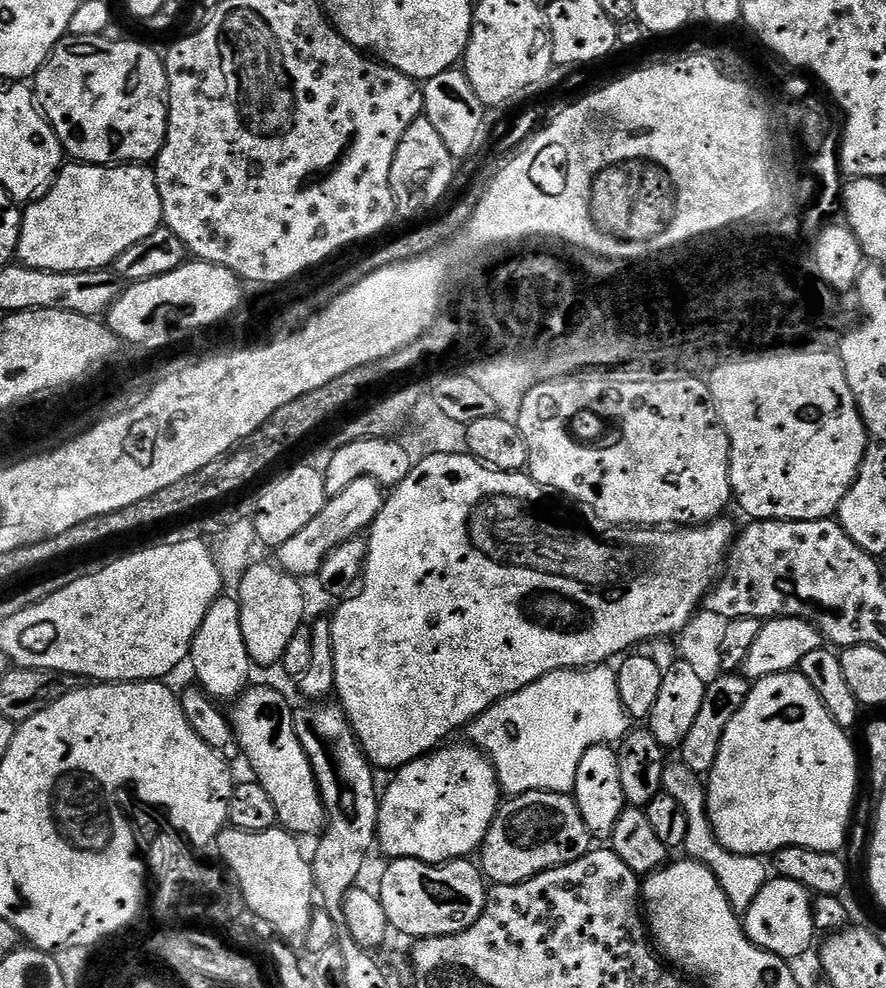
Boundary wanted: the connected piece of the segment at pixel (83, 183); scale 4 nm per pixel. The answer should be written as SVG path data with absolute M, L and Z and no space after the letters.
M68 162L61 167L52 188L40 200L33 200L31 204L23 209L24 221L20 227L20 250L18 253L19 263L26 268L34 270L50 270L51 272L98 272L115 265L116 260L125 252L130 250L142 238L150 238L164 224L164 207L155 171L151 167L142 164L117 164L109 166L107 164L81 164L79 162Z

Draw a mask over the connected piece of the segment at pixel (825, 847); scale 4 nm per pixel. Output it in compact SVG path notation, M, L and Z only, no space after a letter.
M799 671L762 676L755 683L749 687L746 702L736 711L730 726L726 728L726 734L720 744L719 756L706 780L706 811L708 819L712 821L712 829L716 831L716 837L722 842L722 846L743 856L768 858L783 848L809 848L819 852L839 853L840 847L848 840L848 823L852 820L852 807L856 804L856 787L860 784L860 776L862 780L862 764L861 761L860 764L856 761L856 748L848 737L851 735L840 728L838 722L834 722L822 698L818 698L814 686L810 686L810 682L806 682L806 678L801 676Z

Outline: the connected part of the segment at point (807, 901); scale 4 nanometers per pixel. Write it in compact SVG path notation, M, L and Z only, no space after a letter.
M785 876L770 878L758 890L758 898L743 913L744 932L760 948L783 956L789 962L796 962L799 956L804 956L812 948L816 940L816 913L814 911L814 896L807 886Z

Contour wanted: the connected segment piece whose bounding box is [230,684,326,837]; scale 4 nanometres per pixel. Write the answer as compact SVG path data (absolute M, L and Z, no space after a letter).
M256 684L237 699L232 712L230 710L230 719L241 753L250 760L257 783L264 786L270 798L274 798L277 821L293 834L304 837L316 832L316 836L325 830L326 807L313 764L301 744L300 728L290 703L291 699L282 692L265 684Z

